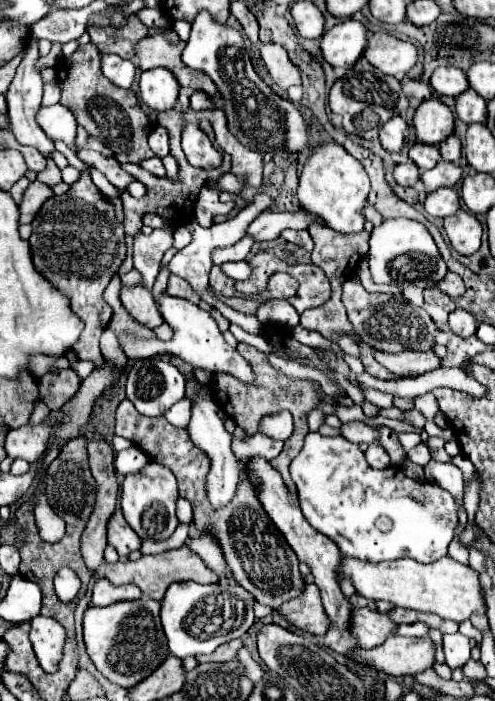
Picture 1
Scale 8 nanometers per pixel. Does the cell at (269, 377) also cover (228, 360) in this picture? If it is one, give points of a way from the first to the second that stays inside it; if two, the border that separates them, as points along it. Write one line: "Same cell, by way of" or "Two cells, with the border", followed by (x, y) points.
Two cells, with the border (213, 372), (227, 371), (228, 373), (231, 373), (235, 378), (238, 378), (240, 381), (252, 382), (253, 373), (251, 365), (238, 353), (237, 348)

